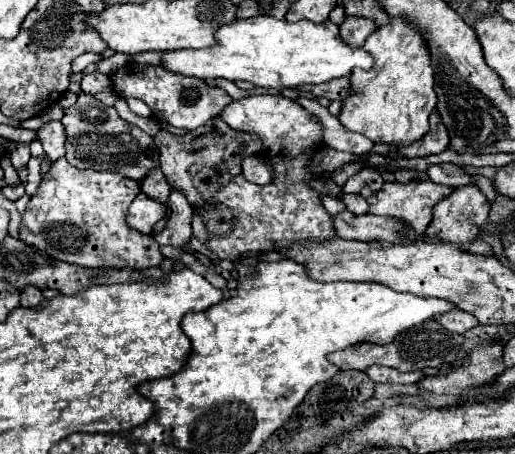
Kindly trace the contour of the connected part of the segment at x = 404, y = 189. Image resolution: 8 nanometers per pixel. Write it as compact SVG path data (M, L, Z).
M429 179L417 183L385 183L377 193L377 203L369 207L369 213L403 219L407 231L425 231L431 223L433 207L449 197L451 191L451 187L437 185Z

